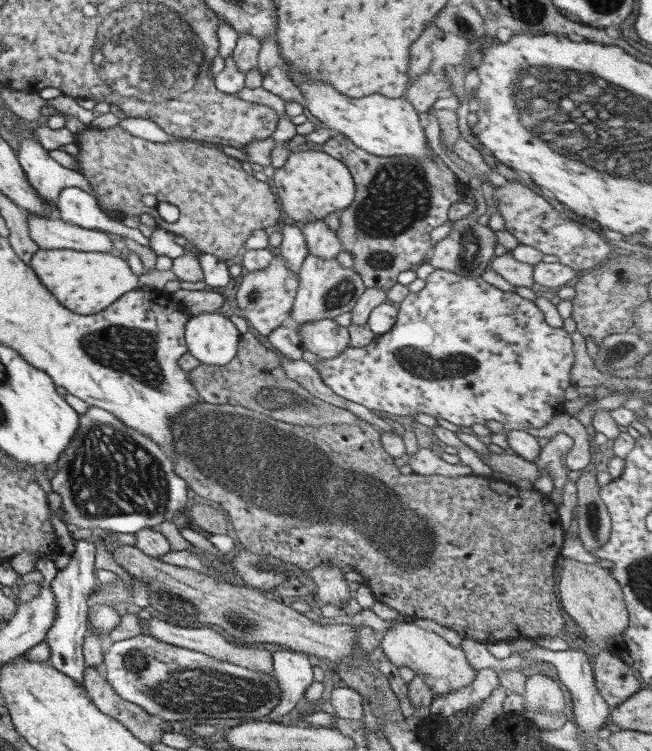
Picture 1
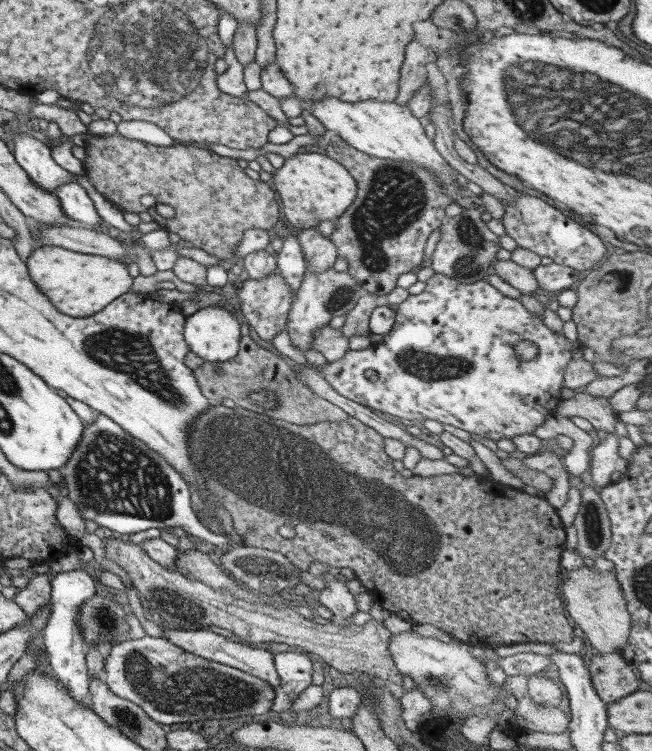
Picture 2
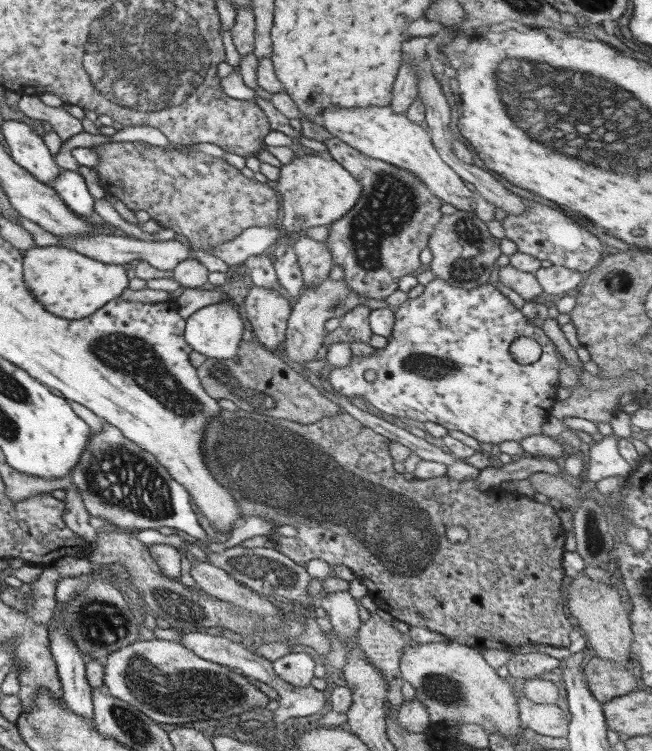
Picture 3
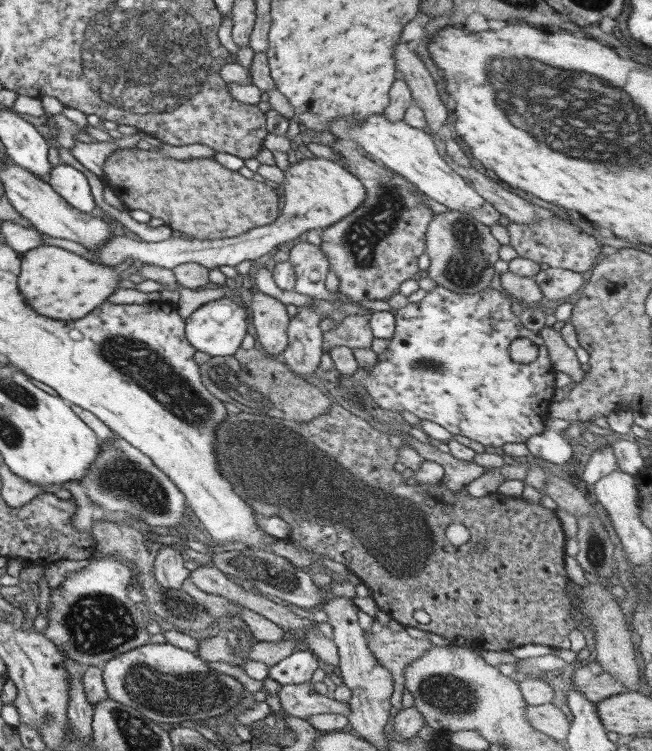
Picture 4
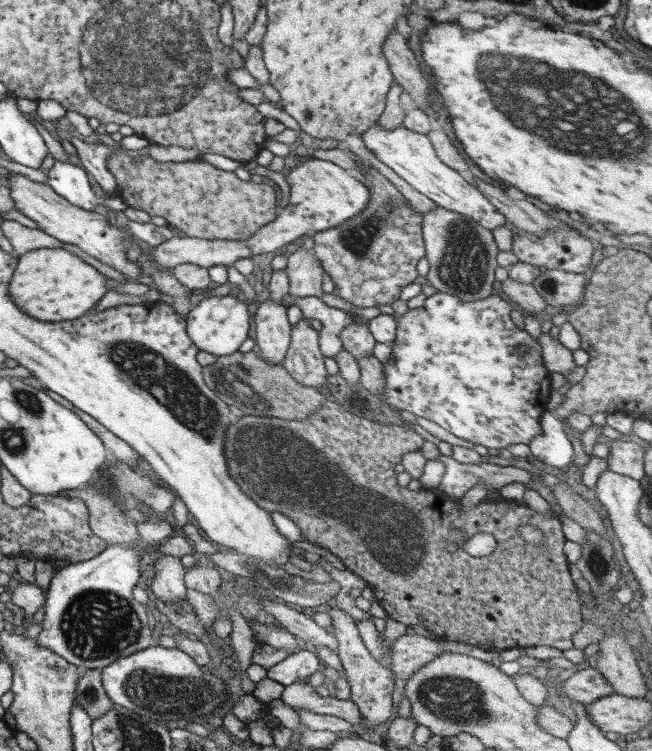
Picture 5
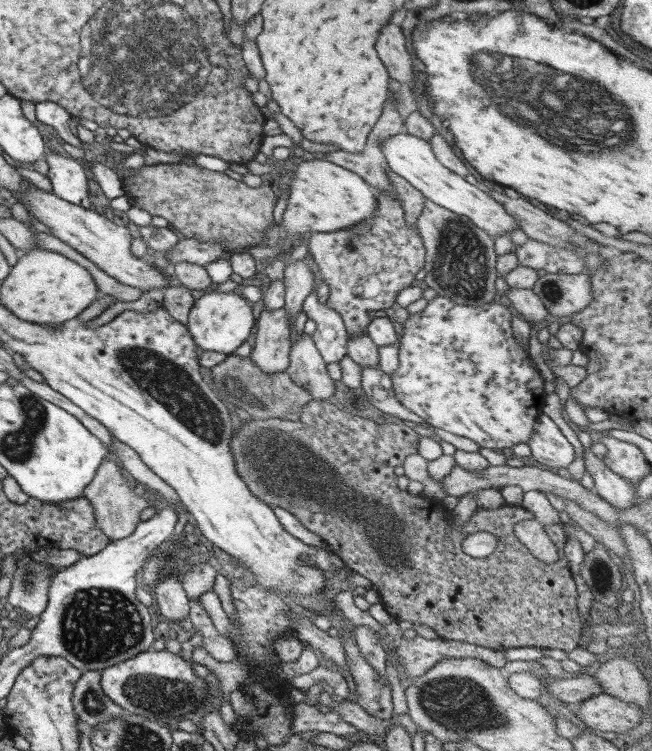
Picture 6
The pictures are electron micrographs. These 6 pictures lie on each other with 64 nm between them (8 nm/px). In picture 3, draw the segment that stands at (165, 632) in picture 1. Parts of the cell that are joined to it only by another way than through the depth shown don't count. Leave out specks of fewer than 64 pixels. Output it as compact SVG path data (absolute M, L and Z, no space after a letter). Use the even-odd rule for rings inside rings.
M203 631L180 633L181 644L196 654L196 656L219 665L235 668L245 676L251 677L252 679L258 679L260 682L264 682L264 684L268 684L268 686L277 690L280 696L280 706L273 711L275 718L274 722L276 722L275 726L278 726L279 724L282 725L288 718L310 716L311 714L320 712L320 710L324 708L326 699L324 698L322 691L317 690L312 685L305 686L304 688L296 688L295 686L284 682L276 672L274 672L273 662L260 656L256 650L248 650L242 643L233 642L233 640L223 637L222 635L210 635Z

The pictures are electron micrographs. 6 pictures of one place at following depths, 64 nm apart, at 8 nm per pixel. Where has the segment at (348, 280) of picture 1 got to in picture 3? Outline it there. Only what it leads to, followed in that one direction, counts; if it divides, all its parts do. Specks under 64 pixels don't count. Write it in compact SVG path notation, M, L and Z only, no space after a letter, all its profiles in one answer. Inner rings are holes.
M329 276L326 277L319 285L302 289L297 297L297 302L291 308L291 313L287 322L287 329L285 332L285 352L294 362L304 366L305 362L310 360L317 360L316 353L320 350L323 344L326 330L324 324L330 318L341 318L349 310L352 310L358 302L360 302L360 295L354 292L345 278L340 280L332 280Z

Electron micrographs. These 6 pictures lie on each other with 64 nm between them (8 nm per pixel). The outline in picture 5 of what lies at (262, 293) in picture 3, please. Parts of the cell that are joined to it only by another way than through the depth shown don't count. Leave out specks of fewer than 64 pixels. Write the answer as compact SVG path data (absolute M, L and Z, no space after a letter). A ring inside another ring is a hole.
M270 298L260 303L256 310L255 350L269 365L284 364L292 332L286 311L287 306Z

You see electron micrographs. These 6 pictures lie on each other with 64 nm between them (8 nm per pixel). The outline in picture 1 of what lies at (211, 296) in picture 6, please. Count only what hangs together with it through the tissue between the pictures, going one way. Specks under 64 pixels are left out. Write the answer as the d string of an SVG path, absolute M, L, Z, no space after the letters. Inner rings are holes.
M218 312L191 315L186 323L188 352L201 364L222 366L237 355L241 334L228 317Z

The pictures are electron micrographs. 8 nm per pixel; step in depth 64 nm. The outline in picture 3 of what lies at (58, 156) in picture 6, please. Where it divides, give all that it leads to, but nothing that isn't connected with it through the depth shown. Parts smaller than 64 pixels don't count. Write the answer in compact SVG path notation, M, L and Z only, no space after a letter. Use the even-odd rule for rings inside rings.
M61 169L61 175L53 182L52 188L74 214L82 218L96 219L95 199L92 198L84 177L79 172Z

